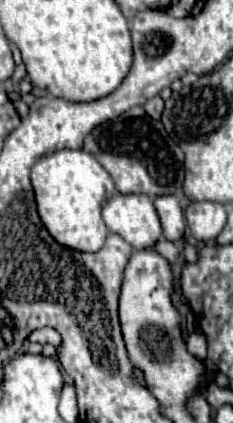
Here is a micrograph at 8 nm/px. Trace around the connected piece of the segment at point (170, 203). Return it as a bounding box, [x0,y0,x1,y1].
[155,196,185,242]

